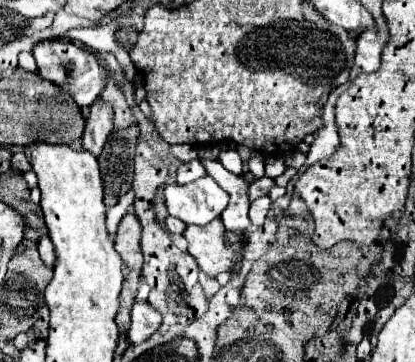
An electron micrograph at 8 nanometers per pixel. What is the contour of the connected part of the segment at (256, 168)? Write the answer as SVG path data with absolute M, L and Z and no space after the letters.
M254 151L252 157L250 157L250 161L248 161L248 167L250 167L250 171L254 173L256 179L262 177L264 175L264 155L258 153L258 151Z

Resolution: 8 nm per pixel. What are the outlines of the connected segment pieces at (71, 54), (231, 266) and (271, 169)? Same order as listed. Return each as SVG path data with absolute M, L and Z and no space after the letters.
M62 39L40 41L32 53L34 53L36 65L38 65L38 73L46 81L52 81L62 91L66 91L76 101L76 105L80 105L80 107L92 105L102 95L106 83L110 81L108 71L98 63L96 55L86 51L84 47L74 45L72 41L62 41Z
M214 219L202 227L188 225L184 237L188 241L188 253L208 277L218 277L226 271L238 273L246 239L242 243L242 237L226 231L222 219Z
M268 157L266 159L266 177L276 179L278 175L284 173L284 169L286 169L286 165L284 165L282 157Z

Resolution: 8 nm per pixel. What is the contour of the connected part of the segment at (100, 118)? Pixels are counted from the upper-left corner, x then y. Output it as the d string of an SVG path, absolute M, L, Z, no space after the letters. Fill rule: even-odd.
M96 101L90 107L90 115L86 119L86 129L84 129L84 137L82 137L82 147L90 153L94 153L94 157L100 157L102 147L106 143L106 139L112 133L112 121L110 121L110 107L102 101Z

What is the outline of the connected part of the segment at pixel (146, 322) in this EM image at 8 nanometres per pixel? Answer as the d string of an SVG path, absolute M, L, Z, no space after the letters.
M136 303L132 307L132 327L128 331L128 341L132 345L146 341L162 323L160 313L148 303Z

